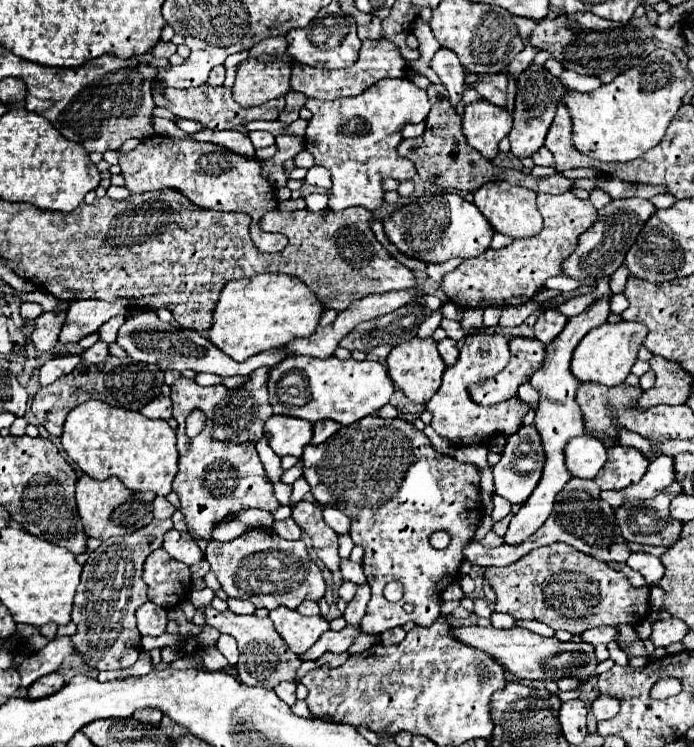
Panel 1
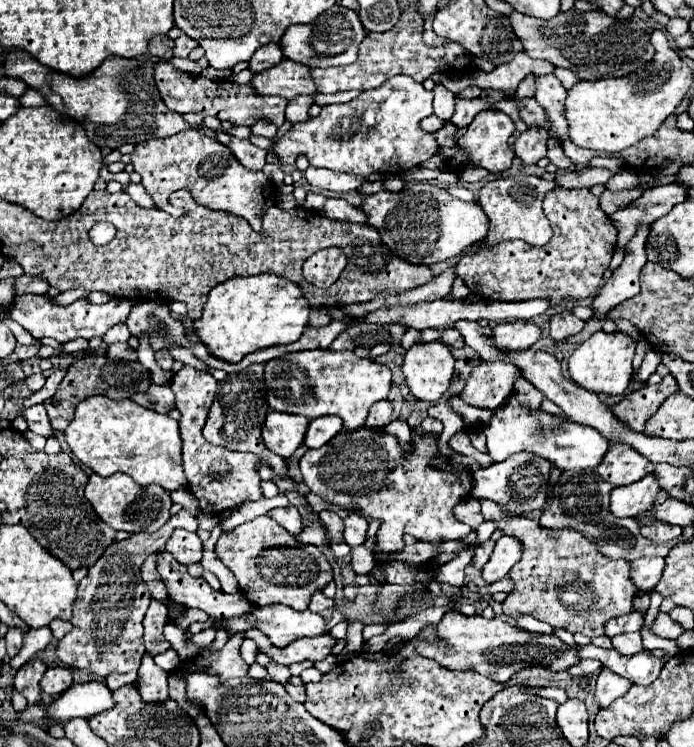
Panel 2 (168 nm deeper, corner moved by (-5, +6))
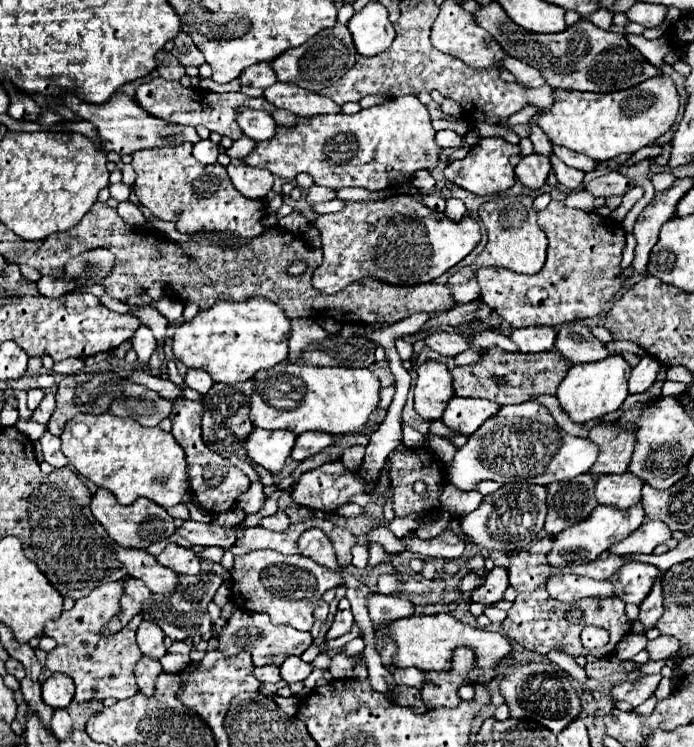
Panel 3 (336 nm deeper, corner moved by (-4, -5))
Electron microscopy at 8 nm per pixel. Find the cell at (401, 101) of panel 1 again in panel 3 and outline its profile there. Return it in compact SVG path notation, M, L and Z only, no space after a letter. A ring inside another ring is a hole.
M401 96L353 116L327 114L299 118L295 126L279 124L269 142L259 142L253 152L243 158L243 164L267 168L285 180L307 172L315 184L333 190L343 186L359 186L365 190L393 188L409 182L421 168L431 170L437 162L439 146L435 144L435 130L427 108L415 96Z

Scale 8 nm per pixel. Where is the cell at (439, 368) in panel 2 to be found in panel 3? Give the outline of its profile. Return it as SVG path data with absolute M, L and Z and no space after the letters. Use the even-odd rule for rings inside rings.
M423 362L417 368L417 384L415 384L415 412L423 420L439 420L445 412L447 402L455 396L453 378L445 364L441 362Z

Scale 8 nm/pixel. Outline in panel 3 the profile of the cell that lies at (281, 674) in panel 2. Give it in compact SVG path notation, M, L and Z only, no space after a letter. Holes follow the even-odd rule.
M263 666L263 668L255 668L255 676L259 682L279 682L279 668L277 666Z

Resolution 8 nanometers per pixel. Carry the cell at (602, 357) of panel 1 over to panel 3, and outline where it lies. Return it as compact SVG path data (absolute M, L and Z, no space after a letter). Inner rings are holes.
M609 356L607 360L601 360L595 364L571 366L565 380L559 384L557 400L563 408L563 412L567 412L575 424L585 424L589 420L597 420L623 406L625 398L629 396L629 392L627 392L629 374L631 374L631 366L621 356Z

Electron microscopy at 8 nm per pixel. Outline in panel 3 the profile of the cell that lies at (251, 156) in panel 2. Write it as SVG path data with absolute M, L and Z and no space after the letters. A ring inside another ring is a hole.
M231 160L227 172L233 186L251 200L263 200L275 182L271 172L263 168L247 168L241 160Z

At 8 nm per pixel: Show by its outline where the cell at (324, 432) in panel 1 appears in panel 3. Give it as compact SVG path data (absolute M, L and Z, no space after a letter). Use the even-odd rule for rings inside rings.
M307 432L307 434L301 434L293 446L293 452L291 452L291 458L295 462L303 462L305 458L321 452L323 448L331 446L335 440L335 436L331 434L325 434L325 432Z

